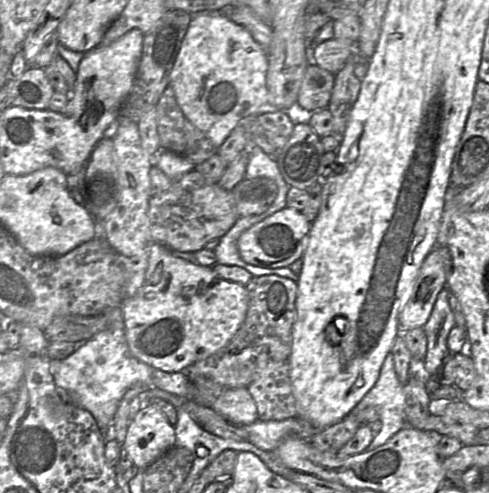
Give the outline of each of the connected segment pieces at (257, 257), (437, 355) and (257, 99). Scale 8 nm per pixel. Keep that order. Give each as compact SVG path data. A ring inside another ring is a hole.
M285 207L244 231L237 242L238 251L241 258L251 265L270 269L290 267L303 258L310 229L311 223L301 211Z
M444 287L437 296L429 319L423 326L427 336L427 353L423 360L429 376L437 373L449 352L447 338L456 325L449 304L450 290Z
M205 11L192 15L169 85L185 117L218 149L242 119L276 110L269 104L268 67L267 49L248 30L220 12Z

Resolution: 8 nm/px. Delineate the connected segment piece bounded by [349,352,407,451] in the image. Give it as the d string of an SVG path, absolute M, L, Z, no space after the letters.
M392 352L386 356L376 384L349 415L357 416L369 406L380 408L382 428L365 451L385 444L407 426L405 385L400 382L396 374Z

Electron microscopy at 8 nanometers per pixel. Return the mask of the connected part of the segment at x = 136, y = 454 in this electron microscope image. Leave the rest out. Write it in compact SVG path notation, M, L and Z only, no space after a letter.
M156 402L142 408L130 423L122 451L144 471L175 445L175 428Z

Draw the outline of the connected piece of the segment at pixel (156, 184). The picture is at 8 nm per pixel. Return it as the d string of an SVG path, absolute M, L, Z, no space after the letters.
M153 164L150 179L149 220L152 243L180 252L196 253L210 241L224 236L240 218L233 192L221 188L218 183L208 183L196 170L184 174L179 180L172 180Z

